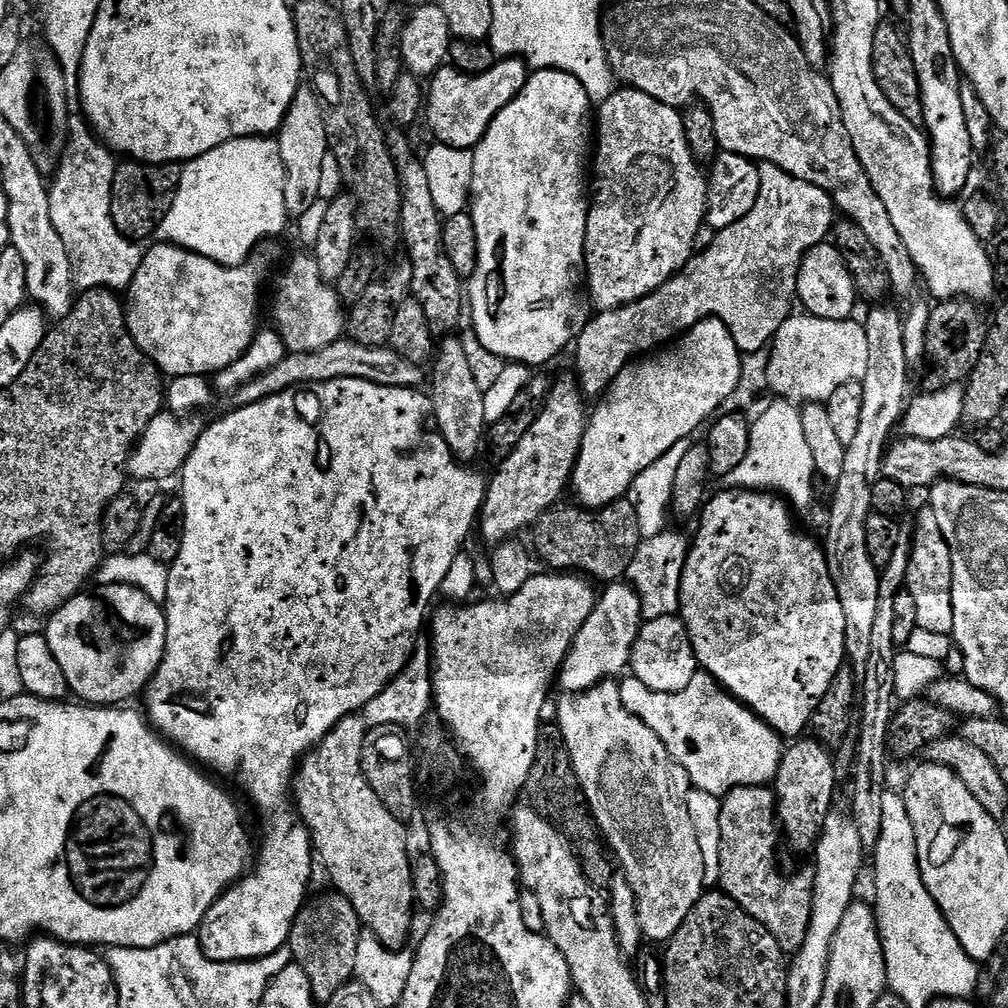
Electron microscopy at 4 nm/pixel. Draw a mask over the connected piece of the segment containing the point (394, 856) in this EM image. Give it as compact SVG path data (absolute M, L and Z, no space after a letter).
M363 715L347 716L342 718L334 726L334 730L322 743L317 744L303 760L300 761L296 775L294 777L294 808L298 813L299 819L308 830L308 835L312 837L315 855L324 863L324 868L328 871L328 876L332 879L332 884L339 895L344 896L350 902L350 906L354 906L354 910L358 914L361 925L367 931L372 932L377 938L386 945L387 948L400 950L405 947L404 944L408 940L408 935L412 932L412 903L416 900L416 888L412 885L412 864L408 861L408 836L404 833L406 828L405 821L394 818L394 814L390 814L390 810L386 810L386 806L382 806L382 802L378 798L378 794L374 794L374 790L368 784L368 780L364 777L364 771L360 763L362 762L362 750L364 749L364 739L368 737L369 728L364 725Z

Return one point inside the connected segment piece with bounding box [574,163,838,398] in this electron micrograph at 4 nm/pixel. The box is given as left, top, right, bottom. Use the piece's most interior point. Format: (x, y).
(747, 279)

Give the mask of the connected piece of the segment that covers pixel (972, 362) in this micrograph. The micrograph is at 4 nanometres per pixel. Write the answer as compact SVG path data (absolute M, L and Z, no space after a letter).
M963 298L941 300L928 317L928 345L924 351L928 373L924 384L929 393L947 388L949 384L963 385L971 376L984 349L986 320L976 313L977 305Z

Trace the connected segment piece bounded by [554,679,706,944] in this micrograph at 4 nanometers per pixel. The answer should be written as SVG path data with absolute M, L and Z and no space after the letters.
M615 679L605 680L603 684L597 684L596 687L586 690L585 692L577 692L575 694L564 694L559 698L556 704L556 716L554 722L560 728L560 739L564 749L570 754L570 762L574 766L574 774L578 778L578 782L584 791L584 797L588 803L588 808L592 812L592 817L596 820L596 827L599 828L601 836L603 836L605 845L613 854L621 866L619 868L627 881L630 882L631 889L634 892L635 904L638 906L639 925L642 926L643 934L647 941L667 943L672 936L681 928L682 922L689 916L690 910L703 896L705 887L705 862L700 842L696 836L692 818L690 818L690 810L687 809L687 796L690 791L688 775L686 770L682 770L682 766L670 754L670 750L666 750L666 746L662 742L662 738L658 738L658 734L647 722L642 715L635 716L630 709L624 705L624 696L620 693L620 688Z

